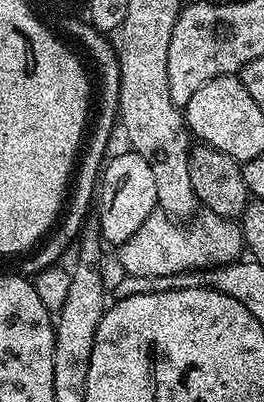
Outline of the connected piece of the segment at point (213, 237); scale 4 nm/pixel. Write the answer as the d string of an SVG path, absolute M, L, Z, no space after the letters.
M158 210L151 218L147 218L147 222L143 222L143 226L139 226L139 230L135 230L135 234L131 234L125 244L120 245L119 257L130 277L177 276L192 268L213 268L216 264L229 264L240 252L243 252L241 230L232 219L201 210L185 223Z

